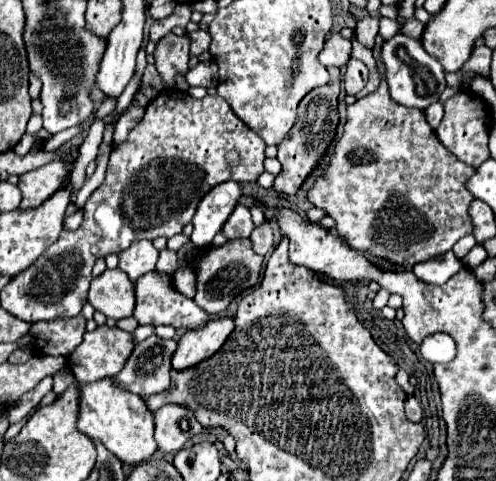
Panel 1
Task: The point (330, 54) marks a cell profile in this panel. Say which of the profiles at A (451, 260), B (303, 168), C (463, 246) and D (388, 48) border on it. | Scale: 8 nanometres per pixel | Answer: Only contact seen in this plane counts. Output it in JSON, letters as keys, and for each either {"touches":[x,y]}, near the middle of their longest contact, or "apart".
{"A":"apart","B":{"touches":[335,67]},"C":"apart","D":"apart"}

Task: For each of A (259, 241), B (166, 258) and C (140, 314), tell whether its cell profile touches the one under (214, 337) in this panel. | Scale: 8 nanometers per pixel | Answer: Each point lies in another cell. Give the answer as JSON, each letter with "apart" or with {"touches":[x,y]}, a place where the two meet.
{"A":"apart","B":"apart","C":{"touches":[201,326]}}

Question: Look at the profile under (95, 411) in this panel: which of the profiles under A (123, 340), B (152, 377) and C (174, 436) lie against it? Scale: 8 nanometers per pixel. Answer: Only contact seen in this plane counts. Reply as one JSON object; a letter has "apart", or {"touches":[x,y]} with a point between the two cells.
{"A":{"touches":[96,380]},"B":{"touches":[126,389]},"C":{"touches":[154,431]}}

